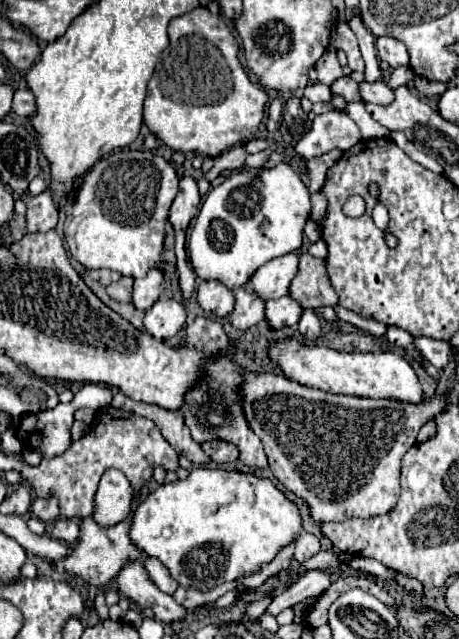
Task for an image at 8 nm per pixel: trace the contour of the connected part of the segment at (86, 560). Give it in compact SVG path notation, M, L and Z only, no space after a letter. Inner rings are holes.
M86 517L80 525L80 536L78 543L74 545L72 555L62 559L62 561L58 561L58 563L52 563L52 565L58 571L80 575L84 581L88 581L90 585L100 589L100 587L108 585L110 579L114 575L118 575L118 571L122 567L126 567L126 563L136 561L136 559L142 557L142 549L134 547L134 543L130 543L128 531L130 531L130 521L128 519L124 519L122 523L112 525L112 527L100 527L98 523L94 523L92 517Z

